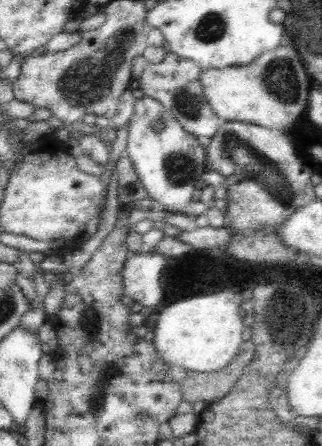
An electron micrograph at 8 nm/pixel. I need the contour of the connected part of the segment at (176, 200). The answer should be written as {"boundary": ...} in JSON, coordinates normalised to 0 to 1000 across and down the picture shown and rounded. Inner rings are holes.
{"boundary":[[[463,215],[422,224],[401,271],[391,339],[463,444],[475,446],[491,464],[599,487],[646,469],[646,455],[621,448],[615,439],[627,419],[621,395],[640,381],[640,327],[624,323],[606,303],[578,294],[494,224]],[[484,274],[506,283],[494,294],[481,289]]]}

